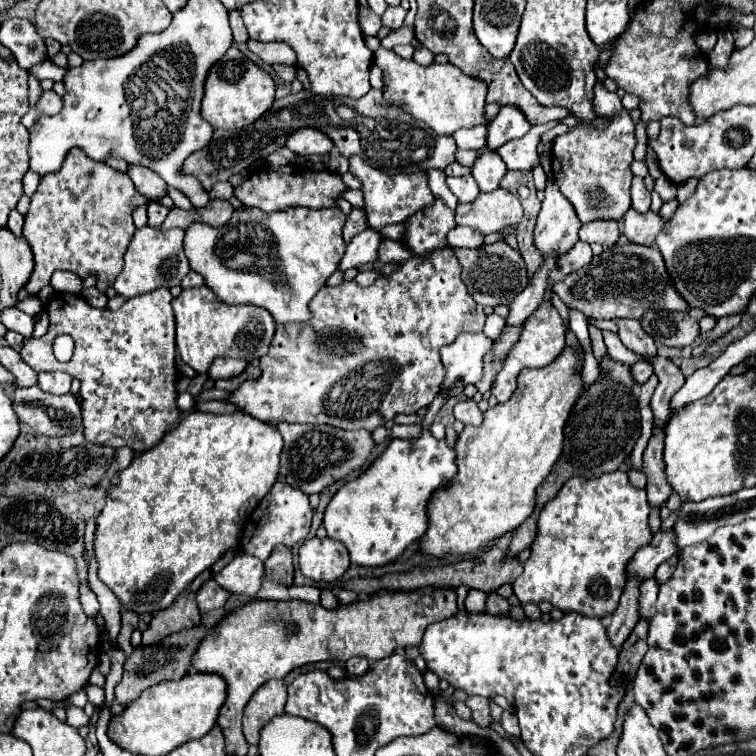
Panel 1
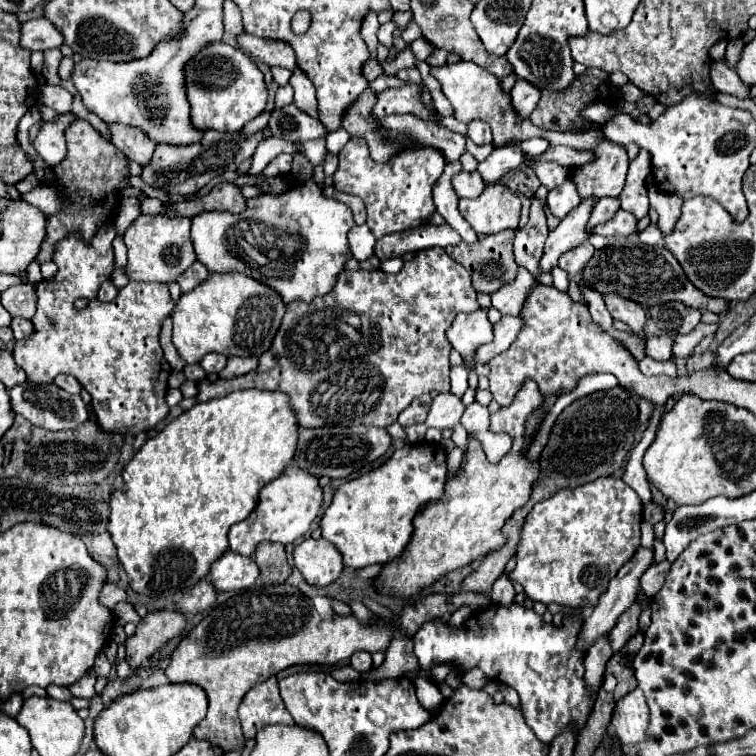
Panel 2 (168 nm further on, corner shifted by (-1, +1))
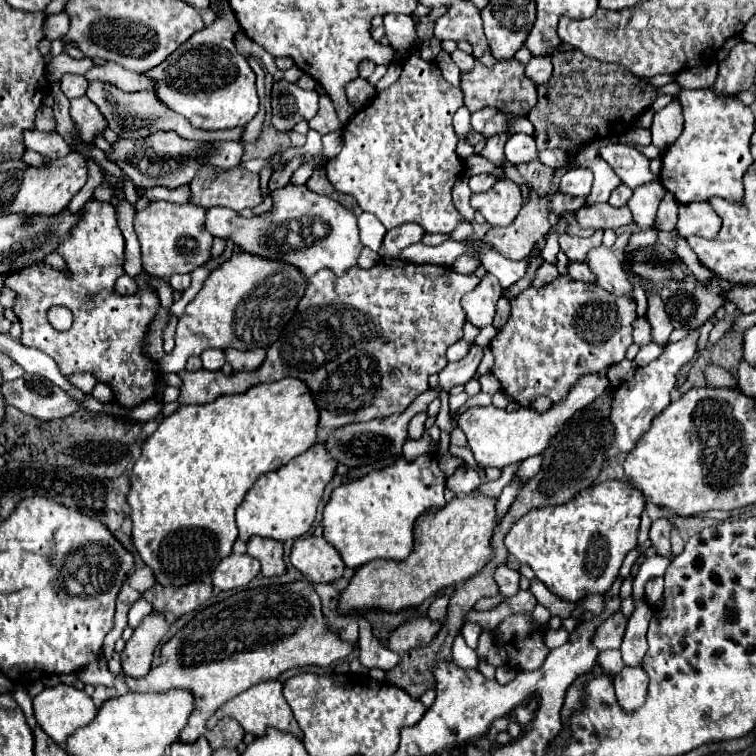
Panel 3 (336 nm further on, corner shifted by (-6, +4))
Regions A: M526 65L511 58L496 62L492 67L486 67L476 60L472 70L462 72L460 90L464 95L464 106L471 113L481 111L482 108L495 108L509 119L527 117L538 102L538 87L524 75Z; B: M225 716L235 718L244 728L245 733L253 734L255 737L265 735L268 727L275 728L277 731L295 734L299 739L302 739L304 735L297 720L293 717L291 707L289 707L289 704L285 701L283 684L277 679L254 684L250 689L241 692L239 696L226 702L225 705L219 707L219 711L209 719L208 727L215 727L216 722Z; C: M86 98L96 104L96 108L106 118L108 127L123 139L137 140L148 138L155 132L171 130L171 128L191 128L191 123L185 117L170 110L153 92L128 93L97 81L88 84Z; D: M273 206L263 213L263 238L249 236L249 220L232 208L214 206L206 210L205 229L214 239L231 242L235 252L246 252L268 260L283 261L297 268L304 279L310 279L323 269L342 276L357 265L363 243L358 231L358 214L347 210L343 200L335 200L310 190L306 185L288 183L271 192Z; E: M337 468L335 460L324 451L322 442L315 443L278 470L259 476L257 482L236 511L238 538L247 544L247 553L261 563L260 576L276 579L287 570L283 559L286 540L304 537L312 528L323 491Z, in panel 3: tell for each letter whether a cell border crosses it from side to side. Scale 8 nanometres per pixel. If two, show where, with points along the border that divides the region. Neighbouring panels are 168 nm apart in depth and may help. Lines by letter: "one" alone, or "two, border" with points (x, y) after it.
A: one
B: one
C: one
D: one
E: two, border (247, 543), (254, 535), (275, 539), (282, 543)

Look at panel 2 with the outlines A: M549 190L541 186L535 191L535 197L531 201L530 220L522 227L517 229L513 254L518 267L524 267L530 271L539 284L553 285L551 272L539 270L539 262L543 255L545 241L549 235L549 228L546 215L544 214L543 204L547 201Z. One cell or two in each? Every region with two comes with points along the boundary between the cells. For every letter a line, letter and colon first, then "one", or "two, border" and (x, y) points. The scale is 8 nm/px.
A: one

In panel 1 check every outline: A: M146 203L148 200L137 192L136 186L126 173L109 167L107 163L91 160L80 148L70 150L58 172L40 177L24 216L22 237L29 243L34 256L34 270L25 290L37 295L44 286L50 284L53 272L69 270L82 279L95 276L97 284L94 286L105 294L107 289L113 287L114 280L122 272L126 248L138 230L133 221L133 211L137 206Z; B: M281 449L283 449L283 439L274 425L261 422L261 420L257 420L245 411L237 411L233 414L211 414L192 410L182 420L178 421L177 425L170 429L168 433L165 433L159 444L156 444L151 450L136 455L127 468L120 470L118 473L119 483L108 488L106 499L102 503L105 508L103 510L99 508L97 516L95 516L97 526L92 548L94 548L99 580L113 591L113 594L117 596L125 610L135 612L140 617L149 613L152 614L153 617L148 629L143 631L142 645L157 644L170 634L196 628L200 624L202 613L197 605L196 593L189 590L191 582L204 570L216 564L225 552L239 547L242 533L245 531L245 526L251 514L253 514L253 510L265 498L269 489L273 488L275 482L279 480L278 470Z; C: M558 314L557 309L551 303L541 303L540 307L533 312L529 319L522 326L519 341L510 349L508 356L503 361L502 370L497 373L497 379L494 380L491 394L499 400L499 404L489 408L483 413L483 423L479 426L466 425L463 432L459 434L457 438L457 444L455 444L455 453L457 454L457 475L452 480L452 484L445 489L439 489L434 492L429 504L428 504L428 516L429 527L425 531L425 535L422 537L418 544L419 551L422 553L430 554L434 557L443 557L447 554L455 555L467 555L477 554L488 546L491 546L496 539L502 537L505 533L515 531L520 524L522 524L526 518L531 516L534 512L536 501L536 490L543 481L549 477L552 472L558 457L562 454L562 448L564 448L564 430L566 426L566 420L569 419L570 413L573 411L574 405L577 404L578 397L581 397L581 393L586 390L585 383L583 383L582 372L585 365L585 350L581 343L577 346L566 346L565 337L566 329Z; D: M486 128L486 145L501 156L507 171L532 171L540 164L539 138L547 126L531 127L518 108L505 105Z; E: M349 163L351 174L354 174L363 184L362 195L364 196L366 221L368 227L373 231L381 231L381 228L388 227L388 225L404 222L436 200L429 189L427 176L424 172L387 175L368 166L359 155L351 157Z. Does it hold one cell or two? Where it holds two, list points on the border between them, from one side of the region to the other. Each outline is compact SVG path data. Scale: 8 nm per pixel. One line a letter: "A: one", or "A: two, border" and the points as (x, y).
A: one
B: two, border (188, 590), (184, 590), (165, 609), (160, 609), (152, 615)
C: two, border (566, 346), (550, 363), (542, 367), (526, 367), (517, 376), (512, 394), (499, 403)
D: two, border (531, 127), (523, 136), (508, 139), (496, 151)
E: one

